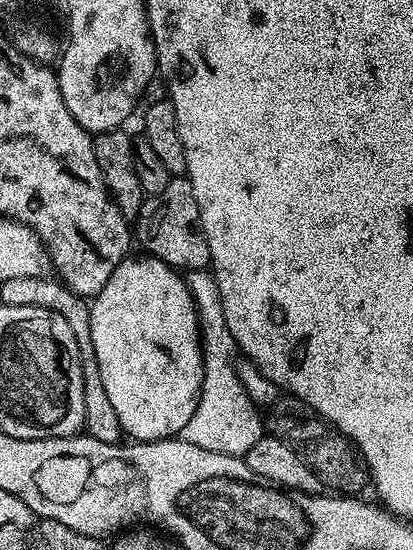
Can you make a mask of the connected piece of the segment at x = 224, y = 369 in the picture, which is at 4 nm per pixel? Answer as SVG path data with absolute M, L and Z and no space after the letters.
M210 270L193 271L186 276L186 280L199 318L203 384L199 390L197 409L193 409L193 417L189 417L189 425L185 425L181 438L213 453L243 457L265 435L265 419L239 380L235 338L233 333L229 333L229 325L225 325L225 309L221 309L221 293L217 289L215 276Z

